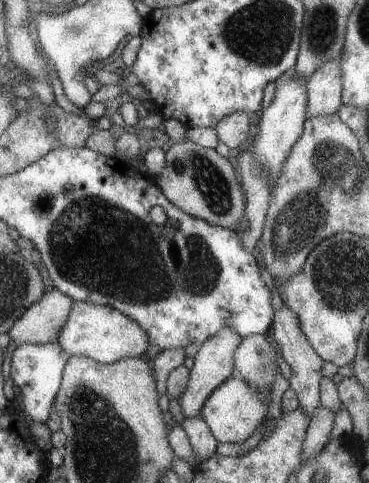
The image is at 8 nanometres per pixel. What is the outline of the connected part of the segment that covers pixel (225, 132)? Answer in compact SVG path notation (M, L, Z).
M243 111L226 114L215 124L214 129L219 142L227 148L237 148L249 136L250 115Z

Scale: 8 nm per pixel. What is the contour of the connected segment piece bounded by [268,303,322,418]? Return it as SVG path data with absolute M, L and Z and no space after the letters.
M282 304L282 307L274 312L268 333L270 340L278 348L280 358L283 359L291 370L289 376L288 388L292 388L298 398L298 407L310 418L314 408L319 405L319 379L322 360L317 353L311 348L306 336L299 328L296 314Z

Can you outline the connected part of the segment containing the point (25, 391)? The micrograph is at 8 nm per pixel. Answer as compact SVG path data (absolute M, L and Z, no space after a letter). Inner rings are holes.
M57 340L42 345L17 345L11 353L10 378L13 386L18 388L19 404L23 406L25 416L35 422L45 423L51 410L51 403L58 391L62 370L68 354L58 345Z

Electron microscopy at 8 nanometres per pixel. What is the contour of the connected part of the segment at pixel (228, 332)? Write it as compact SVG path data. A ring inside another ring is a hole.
M222 326L213 336L206 338L194 354L194 361L189 369L188 381L185 390L180 394L178 403L185 417L199 415L200 408L211 391L225 379L233 376L233 353L242 341L242 336L228 326Z

